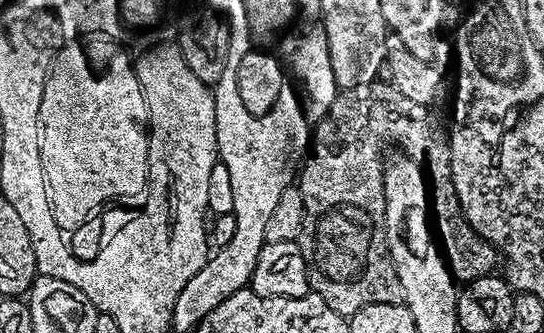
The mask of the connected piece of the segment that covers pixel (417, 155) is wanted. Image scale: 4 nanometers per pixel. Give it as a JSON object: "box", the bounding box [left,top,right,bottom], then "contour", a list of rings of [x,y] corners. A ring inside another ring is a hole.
{"box":[299,79,498,317],"contour":[[[378,79],[371,83],[359,83],[359,87],[340,90],[331,107],[313,126],[307,156],[299,169],[299,188],[305,208],[299,244],[308,262],[310,290],[340,317],[354,317],[363,307],[371,307],[375,303],[405,303],[403,283],[399,283],[385,234],[385,145],[409,145],[403,149],[404,156],[412,157],[423,166],[431,186],[431,213],[435,218],[435,229],[454,281],[468,283],[488,277],[496,270],[493,269],[496,265],[498,268],[496,247],[474,231],[461,209],[459,195],[453,186],[447,129],[442,122],[441,125],[437,122],[433,112],[430,106],[407,99],[407,95],[403,95],[403,91],[399,91],[388,80]]]}

